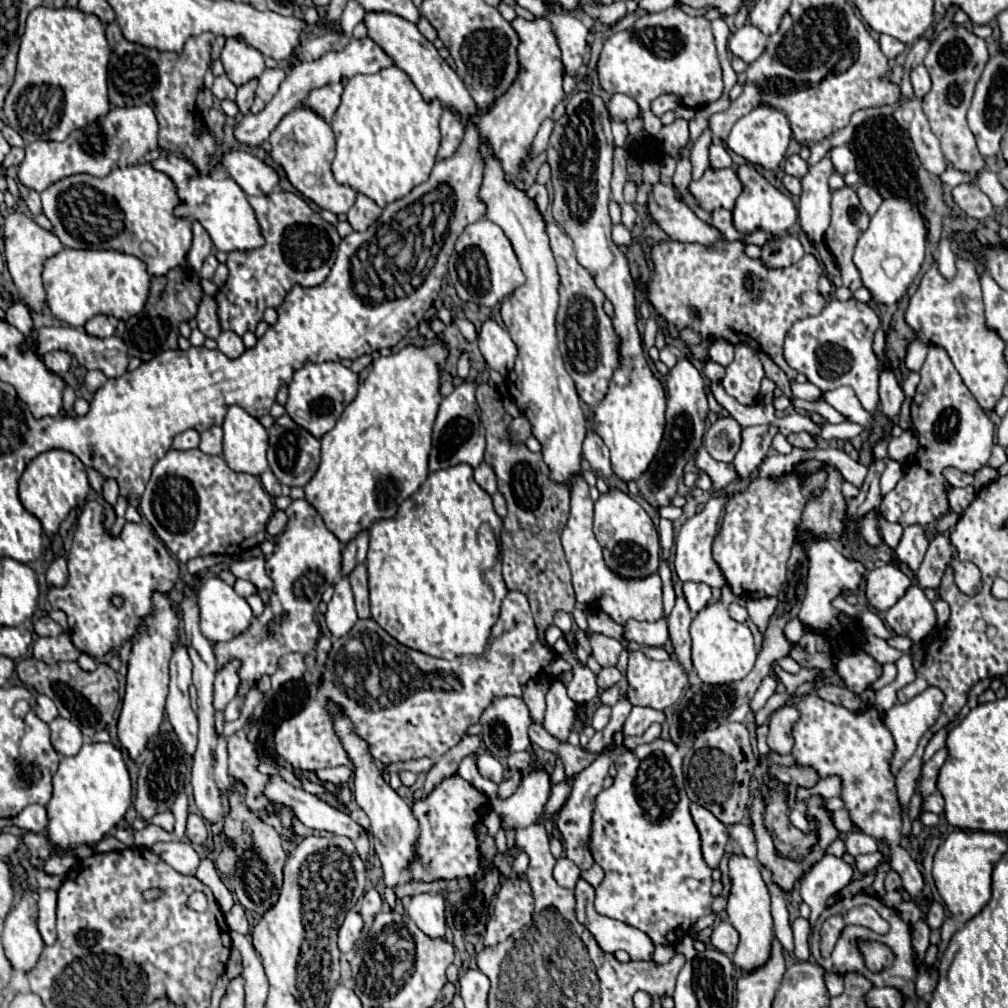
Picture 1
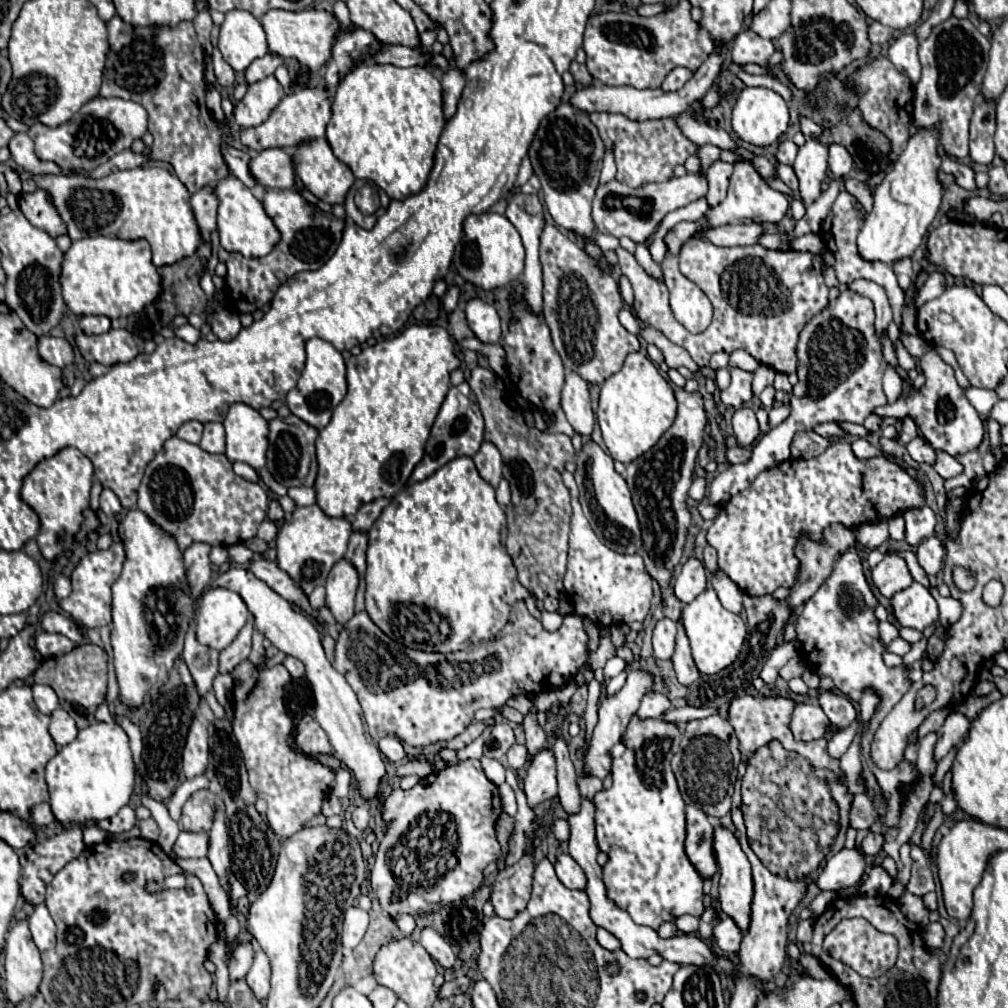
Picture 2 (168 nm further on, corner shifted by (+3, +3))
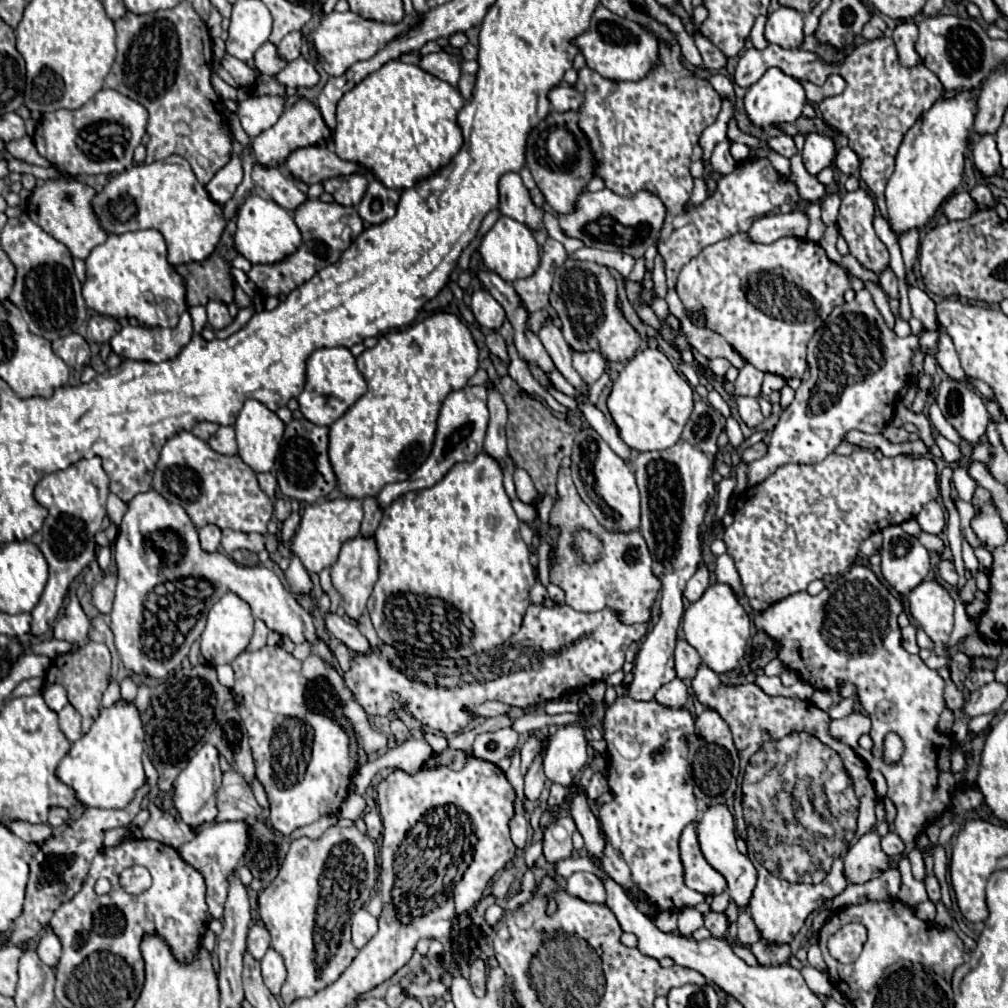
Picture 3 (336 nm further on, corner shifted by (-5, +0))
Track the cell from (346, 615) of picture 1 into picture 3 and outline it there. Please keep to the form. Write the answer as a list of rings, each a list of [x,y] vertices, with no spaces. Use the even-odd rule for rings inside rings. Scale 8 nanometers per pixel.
[[[362,535],[354,537],[350,543],[344,543],[338,561],[330,569],[332,583],[336,591],[342,595],[342,607],[350,619],[360,619],[362,611],[366,609],[366,601],[372,593],[372,587],[378,579],[378,551],[374,547],[372,539],[364,539]]]

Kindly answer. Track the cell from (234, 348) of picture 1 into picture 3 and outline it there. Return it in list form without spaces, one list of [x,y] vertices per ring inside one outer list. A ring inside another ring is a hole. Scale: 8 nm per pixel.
[[[210,301],[206,305],[206,309],[208,309],[208,323],[212,325],[214,331],[220,331],[220,329],[224,329],[224,327],[228,327],[232,323],[232,317],[230,317],[228,307],[224,303]]]

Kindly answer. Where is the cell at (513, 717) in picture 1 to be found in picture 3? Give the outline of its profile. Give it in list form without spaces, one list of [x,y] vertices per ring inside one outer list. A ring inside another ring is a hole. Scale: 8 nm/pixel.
[[[512,727],[498,729],[494,733],[482,733],[476,737],[472,751],[474,757],[498,763],[504,757],[510,757],[518,745],[518,733]]]

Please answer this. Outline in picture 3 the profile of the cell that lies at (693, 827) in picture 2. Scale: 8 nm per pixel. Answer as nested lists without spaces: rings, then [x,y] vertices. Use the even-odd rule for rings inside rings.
[[[690,823],[682,831],[680,839],[682,865],[686,867],[686,885],[702,895],[718,895],[726,889],[726,879],[704,859],[698,845],[696,823]]]

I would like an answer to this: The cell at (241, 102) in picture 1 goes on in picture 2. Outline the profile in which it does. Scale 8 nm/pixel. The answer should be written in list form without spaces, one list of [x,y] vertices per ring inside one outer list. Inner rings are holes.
[[[268,52],[266,56],[254,60],[254,64],[250,64],[250,68],[246,70],[246,84],[254,84],[270,74],[274,74],[274,70],[284,64],[282,56],[274,56],[274,52]]]

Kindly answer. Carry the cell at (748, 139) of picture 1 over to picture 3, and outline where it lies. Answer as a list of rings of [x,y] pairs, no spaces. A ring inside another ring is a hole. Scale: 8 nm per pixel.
[[[774,67],[768,69],[758,83],[748,87],[748,91],[744,95],[746,115],[752,121],[752,125],[758,127],[758,129],[768,129],[768,127],[780,125],[780,123],[796,121],[802,115],[804,103],[806,103],[806,95],[804,95],[802,85],[794,77],[788,77]]]

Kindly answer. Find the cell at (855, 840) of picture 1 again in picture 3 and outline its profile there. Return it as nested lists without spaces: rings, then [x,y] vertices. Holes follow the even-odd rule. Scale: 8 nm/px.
[[[890,831],[886,837],[882,837],[882,851],[888,857],[900,857],[904,853],[904,843],[896,833]]]

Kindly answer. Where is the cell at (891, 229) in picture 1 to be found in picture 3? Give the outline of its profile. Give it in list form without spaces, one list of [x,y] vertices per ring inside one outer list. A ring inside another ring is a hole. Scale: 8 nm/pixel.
[[[974,91],[974,95],[958,95],[958,99],[940,99],[906,133],[896,155],[896,171],[886,185],[888,225],[896,237],[926,227],[942,201],[960,185],[964,173],[964,151],[968,149],[968,137],[974,123],[976,97],[978,91]]]

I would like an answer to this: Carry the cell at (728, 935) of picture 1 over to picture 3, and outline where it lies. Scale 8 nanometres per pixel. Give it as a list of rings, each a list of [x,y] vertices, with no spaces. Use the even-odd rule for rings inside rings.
[[[742,911],[738,917],[738,943],[744,947],[750,947],[758,939],[760,939],[760,935],[758,935],[758,929],[754,927],[754,921],[750,919],[750,915],[746,911]]]

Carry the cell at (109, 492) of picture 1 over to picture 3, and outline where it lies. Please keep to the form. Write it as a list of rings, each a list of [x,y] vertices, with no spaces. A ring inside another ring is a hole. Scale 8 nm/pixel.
[[[114,493],[108,495],[108,517],[110,517],[110,521],[112,521],[114,525],[118,525],[118,523],[122,521],[126,509],[128,509],[126,503],[124,503],[118,495],[114,495]]]

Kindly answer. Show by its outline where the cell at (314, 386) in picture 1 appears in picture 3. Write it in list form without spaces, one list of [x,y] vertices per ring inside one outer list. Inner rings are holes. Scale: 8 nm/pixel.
[[[346,347],[316,349],[306,363],[306,387],[298,395],[302,415],[314,425],[328,427],[340,419],[366,391],[366,381],[356,369],[356,359]]]

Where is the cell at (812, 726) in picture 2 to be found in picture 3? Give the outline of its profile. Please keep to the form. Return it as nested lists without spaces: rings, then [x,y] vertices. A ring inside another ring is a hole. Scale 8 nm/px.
[[[850,713],[844,719],[832,719],[828,725],[828,731],[834,739],[838,739],[850,747],[856,747],[858,737],[870,731],[870,719],[860,713]]]

